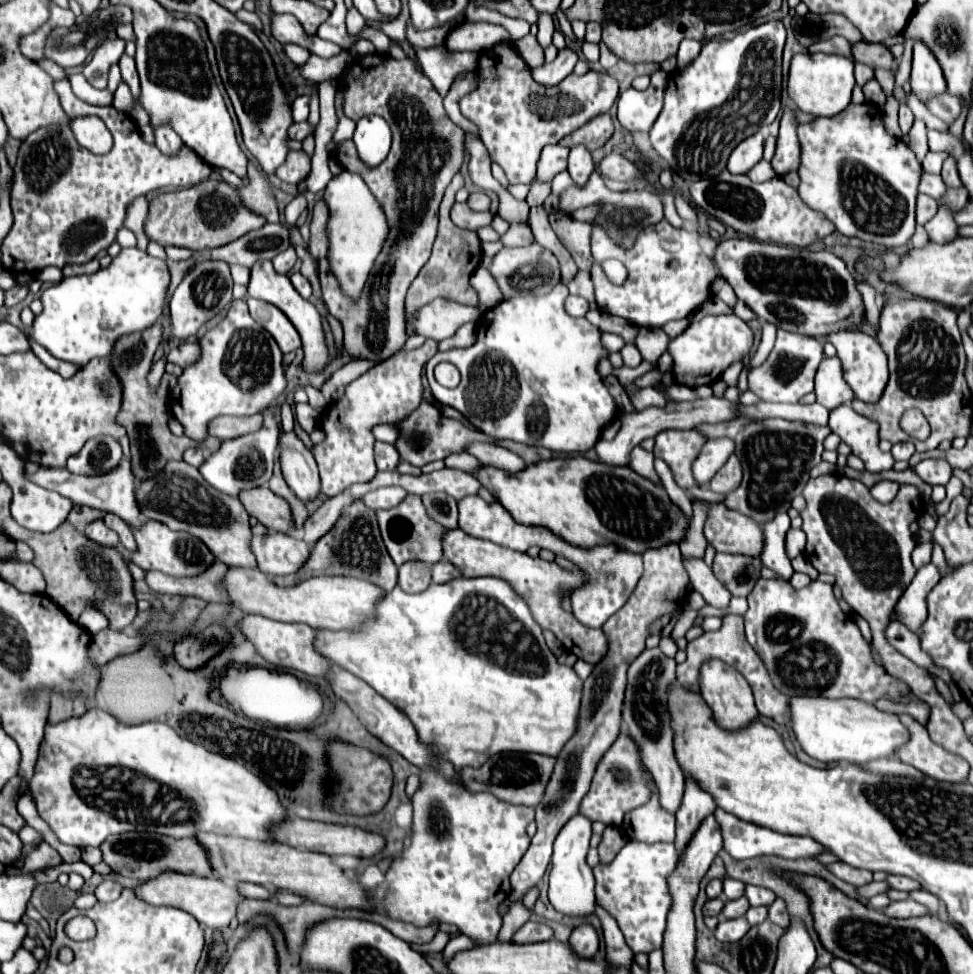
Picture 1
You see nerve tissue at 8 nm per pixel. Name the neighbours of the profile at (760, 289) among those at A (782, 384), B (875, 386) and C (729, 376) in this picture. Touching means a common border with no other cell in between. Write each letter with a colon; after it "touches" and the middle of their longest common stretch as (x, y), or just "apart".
A: touches (797, 333)
B: touches (837, 332)
C: apart

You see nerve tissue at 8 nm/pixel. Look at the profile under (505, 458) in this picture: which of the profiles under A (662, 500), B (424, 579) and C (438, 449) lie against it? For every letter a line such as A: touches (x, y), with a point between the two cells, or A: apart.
A: touches (504, 469)
B: apart
C: touches (479, 441)

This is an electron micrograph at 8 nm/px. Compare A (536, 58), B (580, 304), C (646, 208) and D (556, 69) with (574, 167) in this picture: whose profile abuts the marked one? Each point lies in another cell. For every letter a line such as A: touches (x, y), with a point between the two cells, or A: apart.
A: apart
B: apart
C: touches (586, 181)
D: apart

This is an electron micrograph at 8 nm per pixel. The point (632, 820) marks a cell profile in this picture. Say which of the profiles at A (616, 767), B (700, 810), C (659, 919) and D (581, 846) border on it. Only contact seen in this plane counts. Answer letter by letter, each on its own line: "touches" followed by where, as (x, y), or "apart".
A: touches (639, 805)
B: touches (675, 828)
C: touches (650, 843)
D: apart

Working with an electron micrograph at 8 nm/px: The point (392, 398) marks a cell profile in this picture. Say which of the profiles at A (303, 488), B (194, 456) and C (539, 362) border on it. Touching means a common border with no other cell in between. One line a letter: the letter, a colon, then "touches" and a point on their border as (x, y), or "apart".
A: touches (317, 469)
B: apart
C: touches (430, 359)

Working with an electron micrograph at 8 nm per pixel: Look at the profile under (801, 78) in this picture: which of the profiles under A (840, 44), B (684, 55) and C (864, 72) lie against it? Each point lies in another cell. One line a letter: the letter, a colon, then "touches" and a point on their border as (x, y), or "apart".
A: touches (830, 53)
B: apart
C: touches (853, 74)

